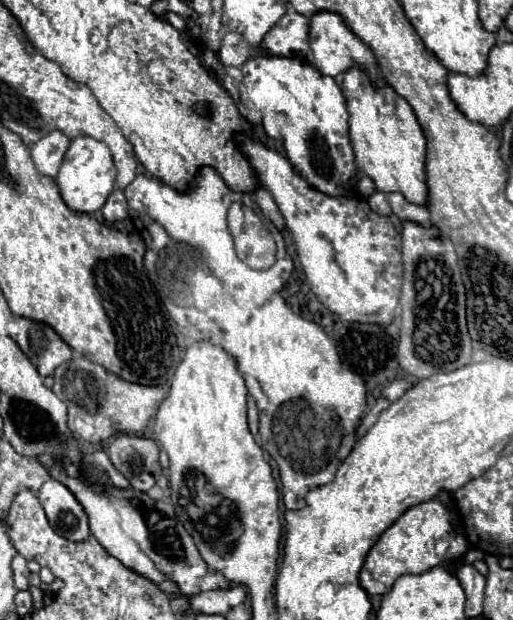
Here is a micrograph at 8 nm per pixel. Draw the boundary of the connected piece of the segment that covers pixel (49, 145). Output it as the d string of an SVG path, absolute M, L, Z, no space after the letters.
M50 132L42 140L38 140L30 150L32 150L32 160L36 164L36 170L40 174L46 174L50 178L56 178L62 158L68 150L70 140L62 132Z

